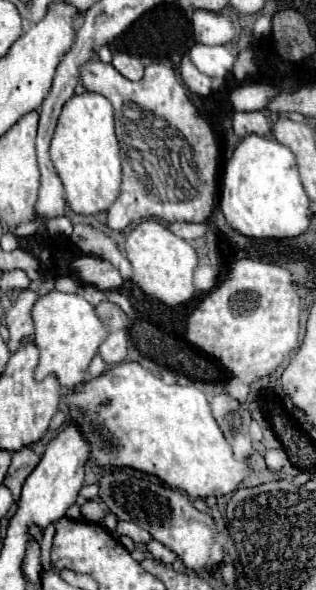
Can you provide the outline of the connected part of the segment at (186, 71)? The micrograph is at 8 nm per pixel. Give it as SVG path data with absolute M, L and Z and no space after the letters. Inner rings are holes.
M188 55L182 57L182 63L180 63L180 75L182 75L182 81L186 83L186 87L196 93L196 95L208 95L212 91L212 81L210 77L206 77L204 73L200 73Z

